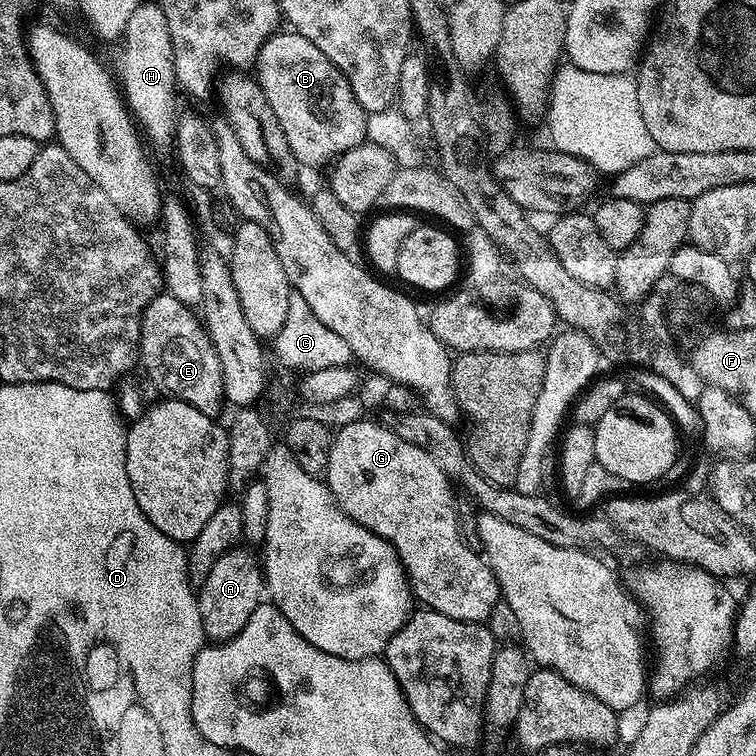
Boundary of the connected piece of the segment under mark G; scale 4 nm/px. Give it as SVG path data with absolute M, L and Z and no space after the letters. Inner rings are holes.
M361 418L340 426L333 435L326 483L336 499L336 505L349 518L390 542L392 549L400 556L404 573L408 575L413 597L419 603L421 600L425 609L441 612L455 620L479 624L487 621L494 606L501 603L500 587L487 559L470 547L460 532L461 517L456 516L456 500L452 497L453 481L442 474L438 462L434 462L426 450L410 446L410 442L398 438L398 434L385 428L383 423L376 421L375 424L368 418Z

